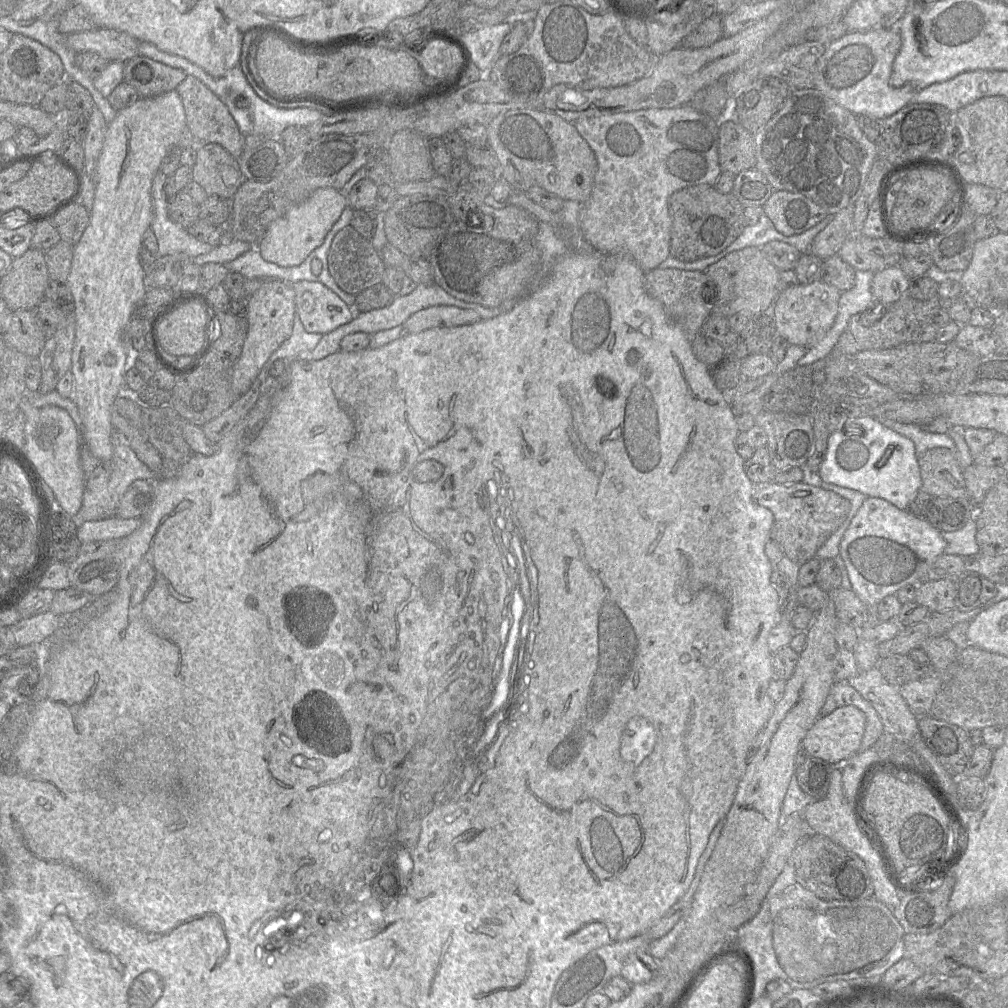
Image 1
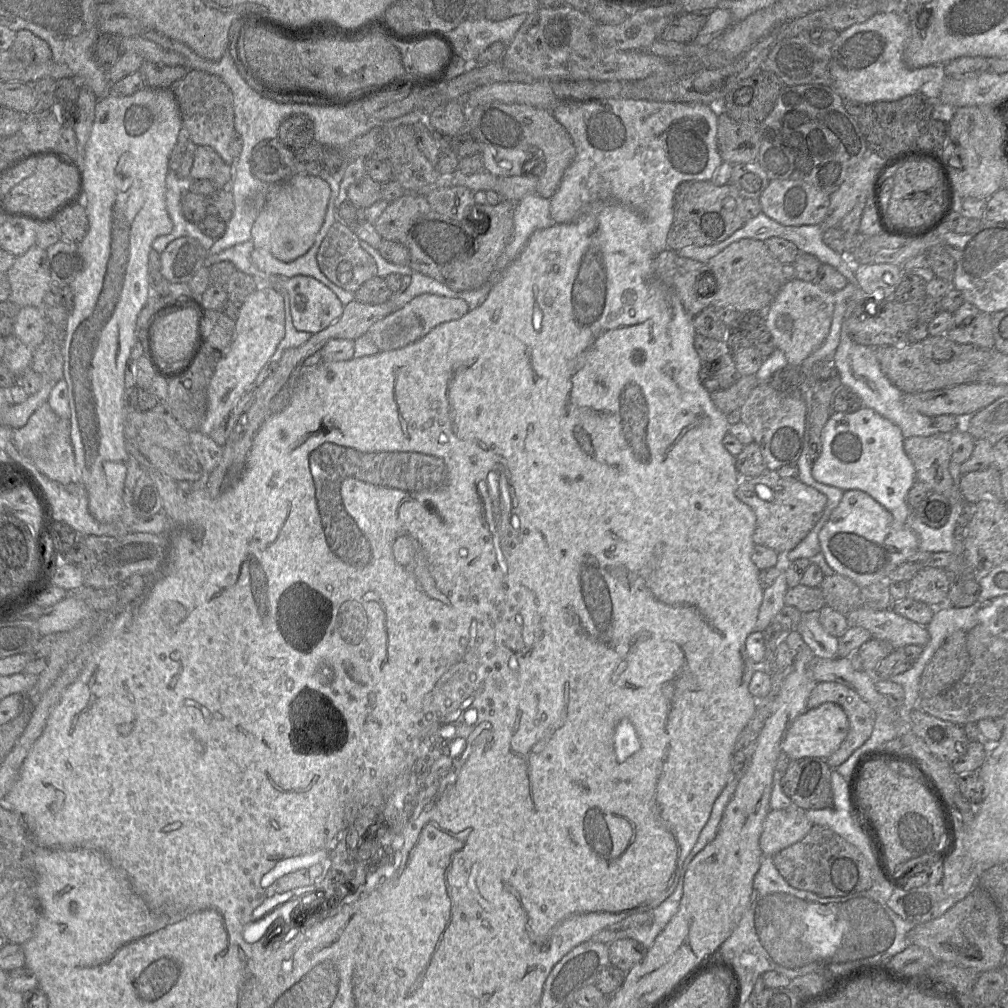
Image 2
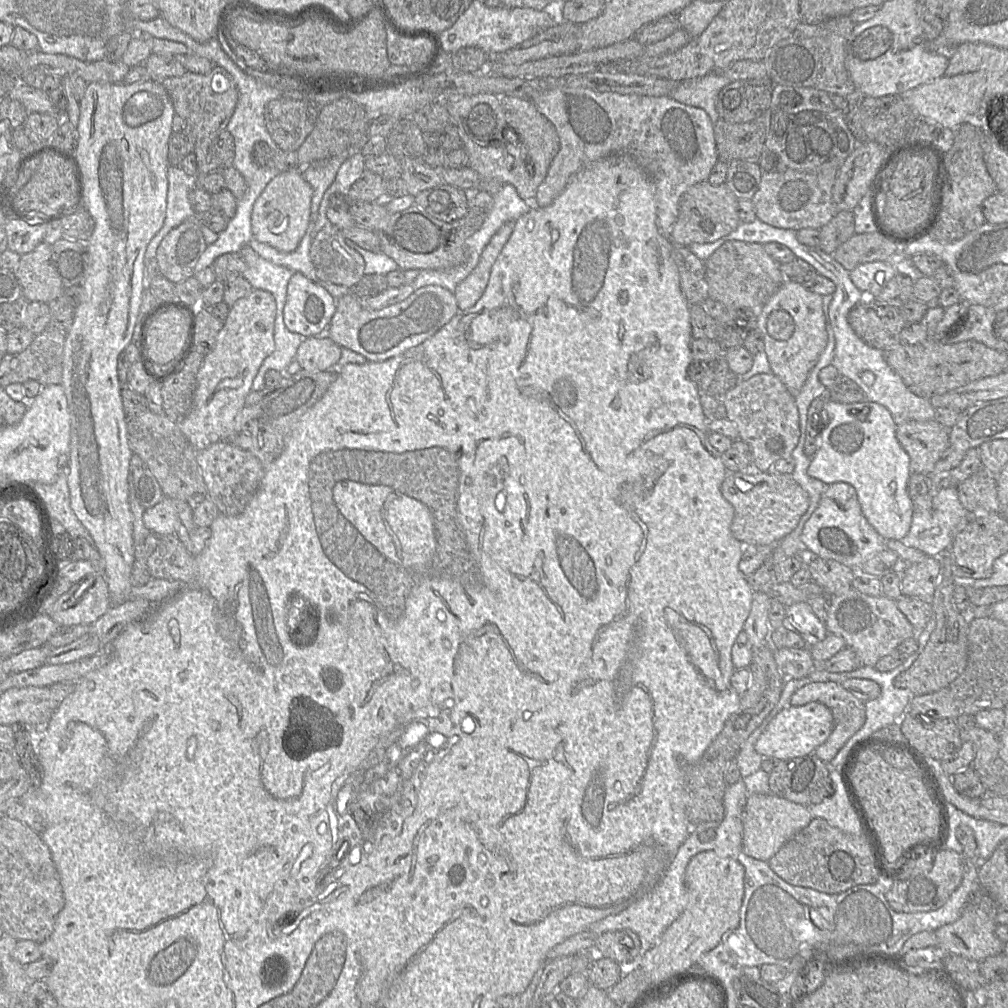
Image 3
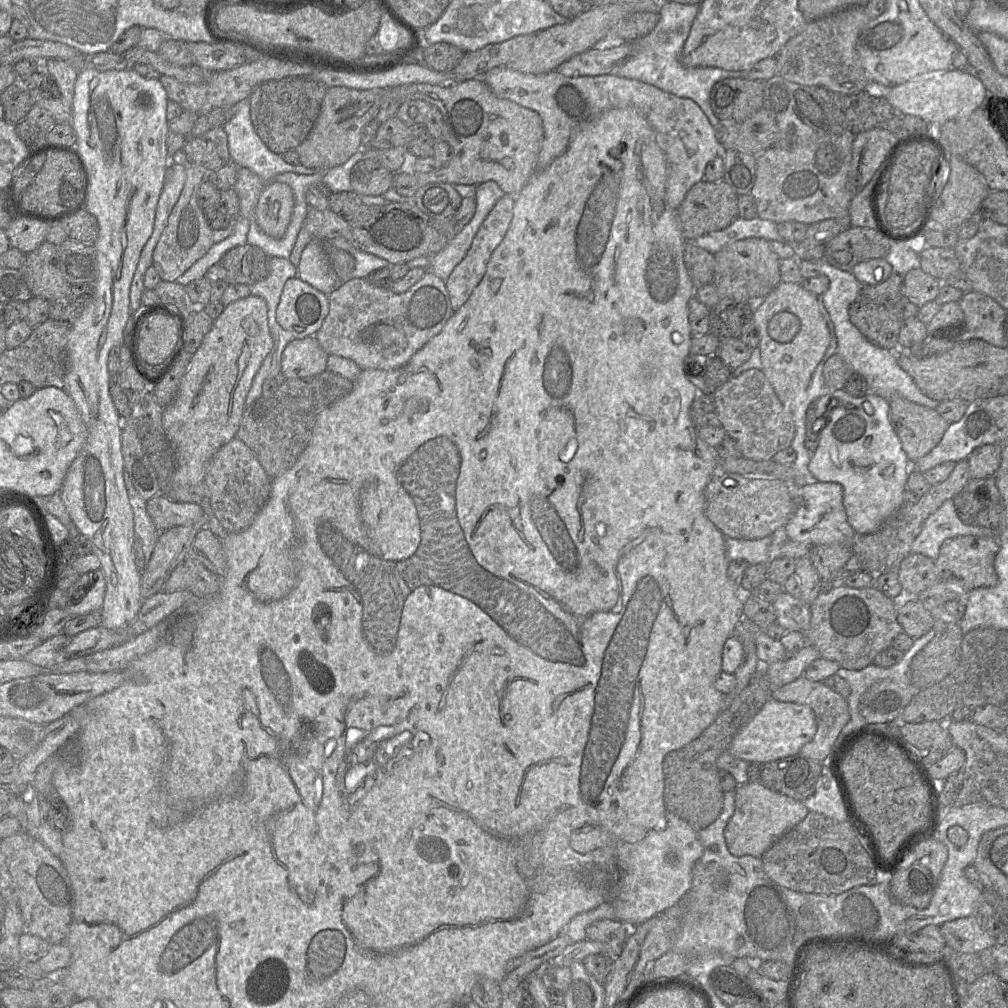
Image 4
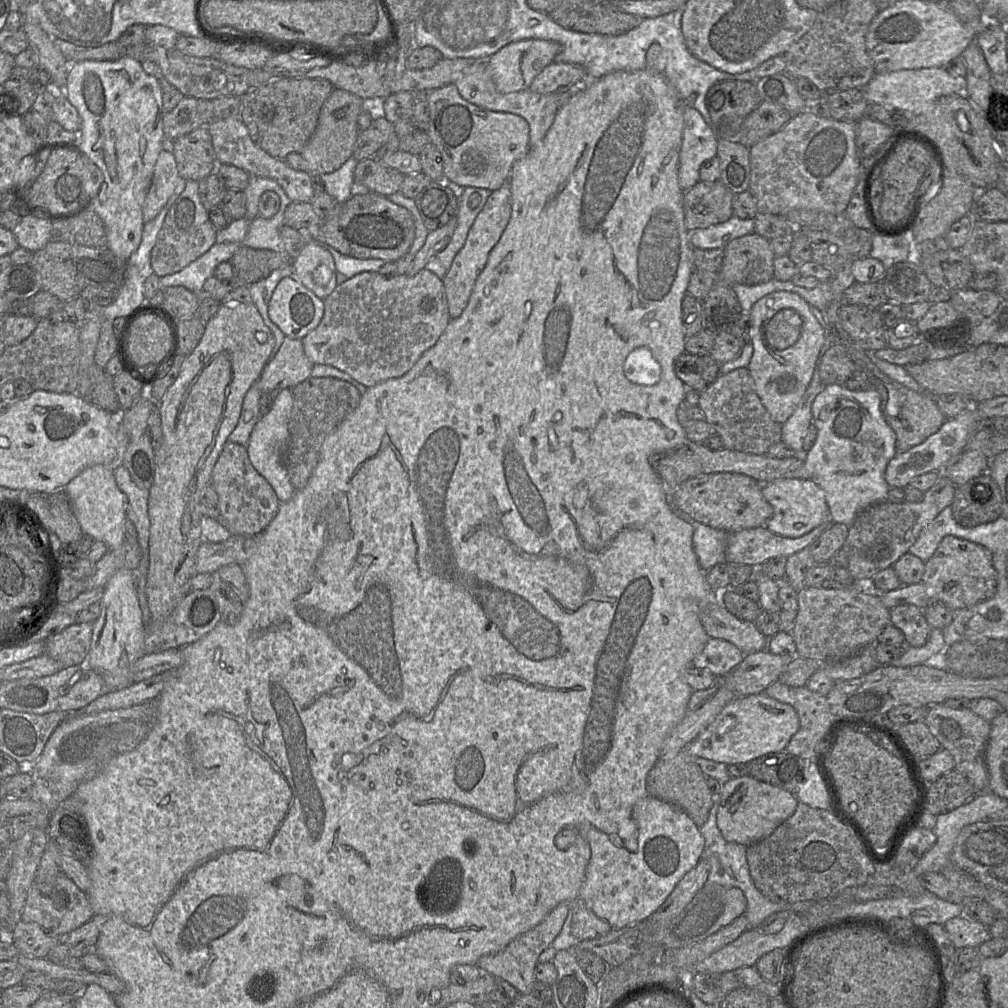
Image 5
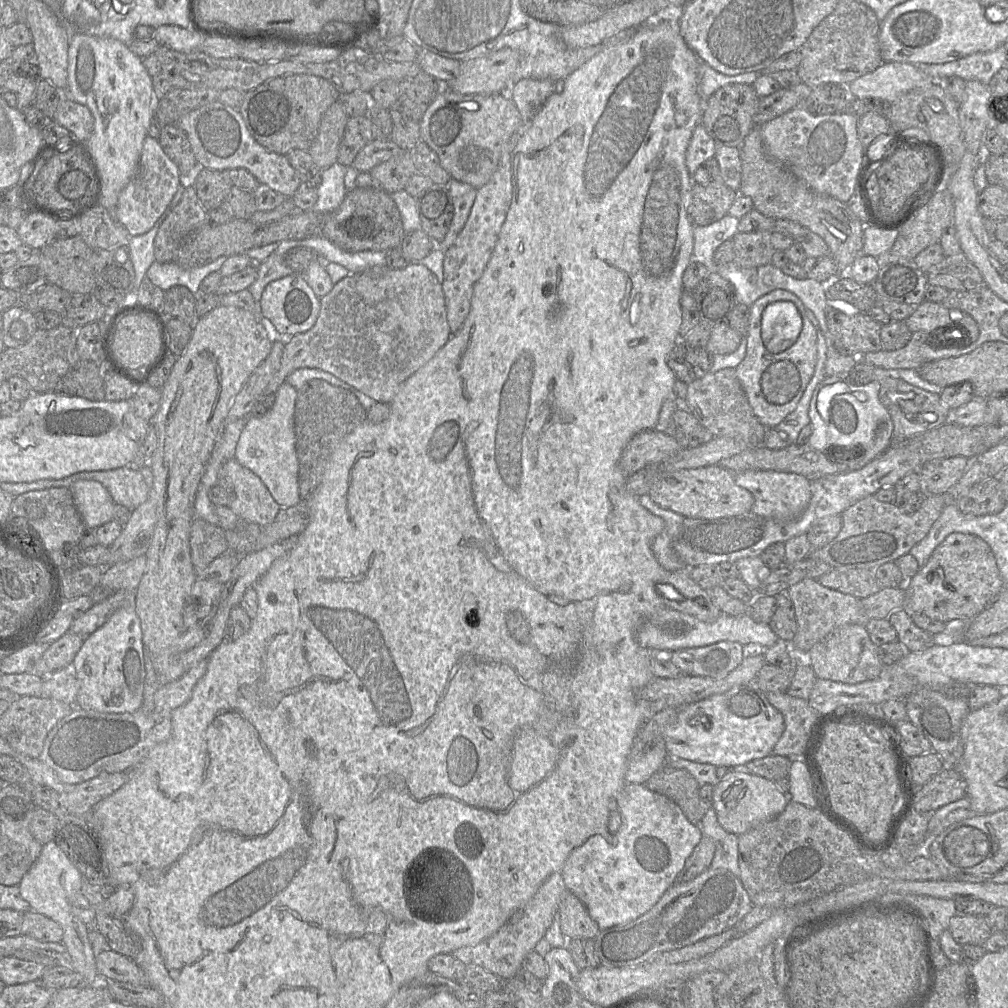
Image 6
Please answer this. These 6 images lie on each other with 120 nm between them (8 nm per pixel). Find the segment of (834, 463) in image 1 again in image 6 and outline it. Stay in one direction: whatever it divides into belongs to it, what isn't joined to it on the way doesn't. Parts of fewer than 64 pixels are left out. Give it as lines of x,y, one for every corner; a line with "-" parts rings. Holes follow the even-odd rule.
825,377
814,389
809,418
813,432
808,445
827,456
834,452
833,462
855,460
859,468
877,458
893,443
893,422
879,399
880,383
873,380
866,385
855,385
847,378

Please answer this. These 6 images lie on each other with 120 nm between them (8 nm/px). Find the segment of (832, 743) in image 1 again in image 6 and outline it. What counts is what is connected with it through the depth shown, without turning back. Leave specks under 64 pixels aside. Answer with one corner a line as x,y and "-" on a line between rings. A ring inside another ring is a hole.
751,682
746,685
735,686
725,693
712,695
680,707
676,720
665,730
665,744
670,757
707,763
716,767
736,767
771,755
784,729
783,715
771,705
766,695

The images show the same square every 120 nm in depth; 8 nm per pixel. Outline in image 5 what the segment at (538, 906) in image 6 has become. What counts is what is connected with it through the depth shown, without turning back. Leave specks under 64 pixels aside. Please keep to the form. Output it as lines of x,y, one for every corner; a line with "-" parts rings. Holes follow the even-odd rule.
563,902
556,906
537,926
531,930
520,934
514,938
502,950
483,955
477,962
476,966
482,971
510,983
519,993
531,994
533,984
536,981
534,969
537,964
539,955
549,946
554,938
559,934
563,923
571,909
571,902

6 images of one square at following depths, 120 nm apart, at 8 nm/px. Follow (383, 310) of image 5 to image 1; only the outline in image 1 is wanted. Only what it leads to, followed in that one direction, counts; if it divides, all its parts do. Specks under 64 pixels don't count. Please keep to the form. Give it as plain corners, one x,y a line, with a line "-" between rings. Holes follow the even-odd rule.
431,306
411,315
403,324
405,333
419,333
427,329
473,324
482,318
471,309
456,306

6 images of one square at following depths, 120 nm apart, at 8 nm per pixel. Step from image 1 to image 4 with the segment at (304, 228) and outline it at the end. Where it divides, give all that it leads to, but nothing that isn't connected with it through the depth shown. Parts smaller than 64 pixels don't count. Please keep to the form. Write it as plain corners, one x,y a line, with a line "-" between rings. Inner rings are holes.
267,182
258,199
254,221
265,234
280,239
290,223
293,208
291,187
281,182

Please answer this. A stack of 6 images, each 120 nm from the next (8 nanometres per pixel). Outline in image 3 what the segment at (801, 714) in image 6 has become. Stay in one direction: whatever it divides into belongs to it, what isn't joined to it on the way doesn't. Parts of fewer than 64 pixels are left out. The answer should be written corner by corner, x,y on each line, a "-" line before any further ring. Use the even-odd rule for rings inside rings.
812,682
797,689
790,697
791,706
802,706
810,702
819,702
827,706
832,714
834,726
827,740
814,754
824,763
830,763
846,742
864,725
866,720
865,702
856,698
841,684
836,682

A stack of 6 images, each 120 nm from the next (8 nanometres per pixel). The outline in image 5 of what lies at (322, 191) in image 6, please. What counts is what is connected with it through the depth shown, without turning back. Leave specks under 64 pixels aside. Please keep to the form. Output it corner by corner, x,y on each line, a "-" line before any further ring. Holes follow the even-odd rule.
351,156
339,169
331,173
320,175
324,183
324,190
339,204
348,200
352,195
363,194
369,190
354,182
354,169
357,160

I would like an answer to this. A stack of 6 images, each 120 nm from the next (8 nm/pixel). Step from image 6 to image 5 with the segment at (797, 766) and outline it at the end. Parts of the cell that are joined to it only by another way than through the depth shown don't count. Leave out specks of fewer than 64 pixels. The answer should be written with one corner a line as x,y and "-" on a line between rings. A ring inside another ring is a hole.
809,764
806,777
797,790
797,799
811,808
829,810
834,815
833,798
818,764

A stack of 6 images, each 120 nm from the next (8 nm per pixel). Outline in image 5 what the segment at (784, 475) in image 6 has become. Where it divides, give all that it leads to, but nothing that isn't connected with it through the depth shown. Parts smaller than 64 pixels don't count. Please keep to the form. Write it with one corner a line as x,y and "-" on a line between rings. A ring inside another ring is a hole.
777,479
769,483
762,483
762,494
773,507
773,515
766,526
775,534
788,538
798,538
831,519
825,492
812,479

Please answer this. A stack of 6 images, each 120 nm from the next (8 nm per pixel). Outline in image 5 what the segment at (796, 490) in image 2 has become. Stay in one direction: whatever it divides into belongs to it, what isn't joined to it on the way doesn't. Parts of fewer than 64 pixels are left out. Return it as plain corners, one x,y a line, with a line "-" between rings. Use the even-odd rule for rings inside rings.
738,473
701,474
682,482
668,494
672,508
680,509
706,526
726,532
766,526
773,507
762,494
762,483

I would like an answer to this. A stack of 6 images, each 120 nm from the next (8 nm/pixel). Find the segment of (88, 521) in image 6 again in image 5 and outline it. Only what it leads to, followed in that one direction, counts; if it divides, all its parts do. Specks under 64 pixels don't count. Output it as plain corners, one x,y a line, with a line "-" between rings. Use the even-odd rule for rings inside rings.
104,465
90,466
73,478
64,488
64,492
83,533
91,535
96,541
105,543
108,550
114,550
123,545
127,497
116,484
114,470

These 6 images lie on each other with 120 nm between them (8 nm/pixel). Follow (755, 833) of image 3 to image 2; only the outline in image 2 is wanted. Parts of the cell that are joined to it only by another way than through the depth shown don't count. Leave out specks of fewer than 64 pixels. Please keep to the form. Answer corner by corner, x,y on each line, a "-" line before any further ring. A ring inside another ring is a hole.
795,805
783,810
771,810
763,823
759,841
763,856
773,857
801,841
812,827
806,811

